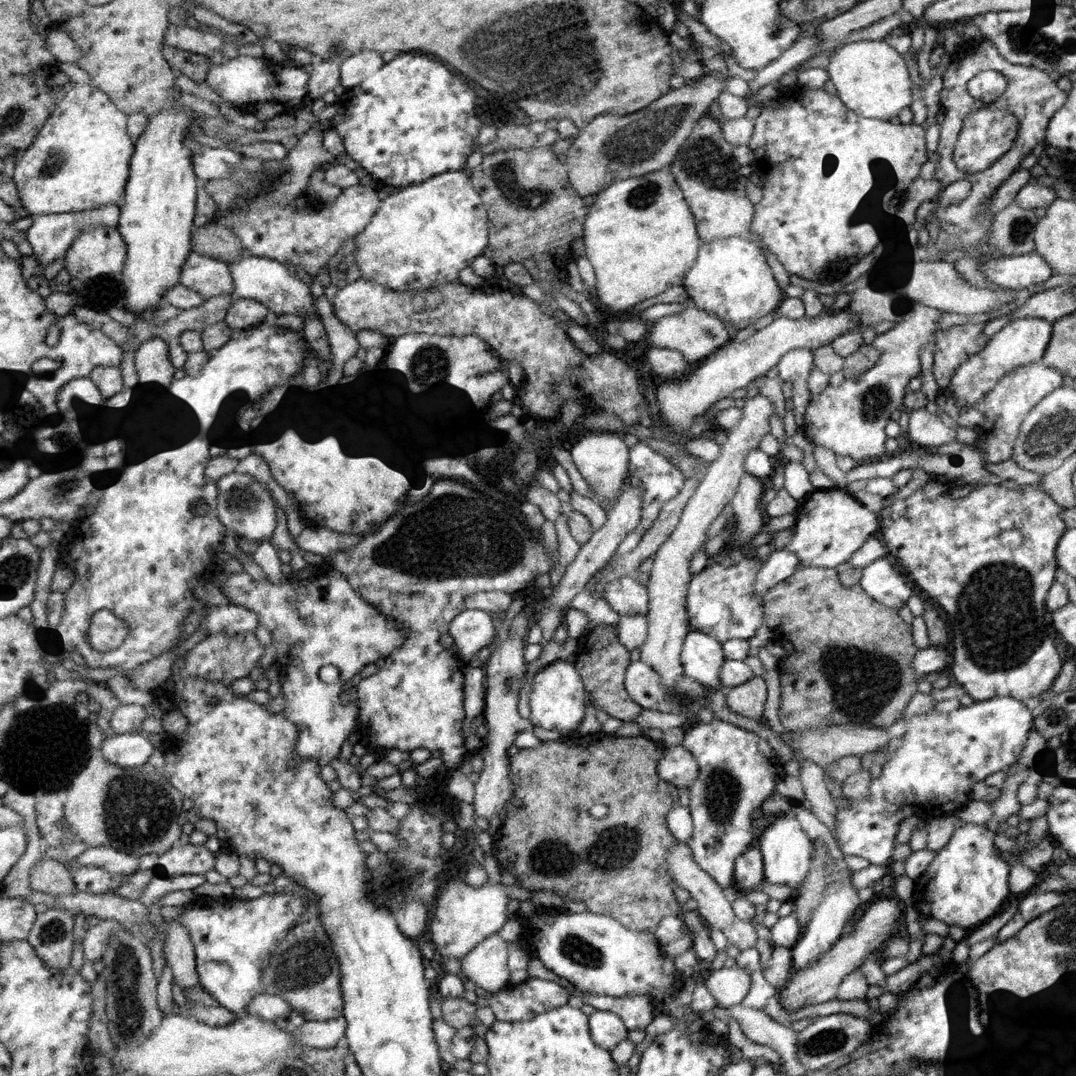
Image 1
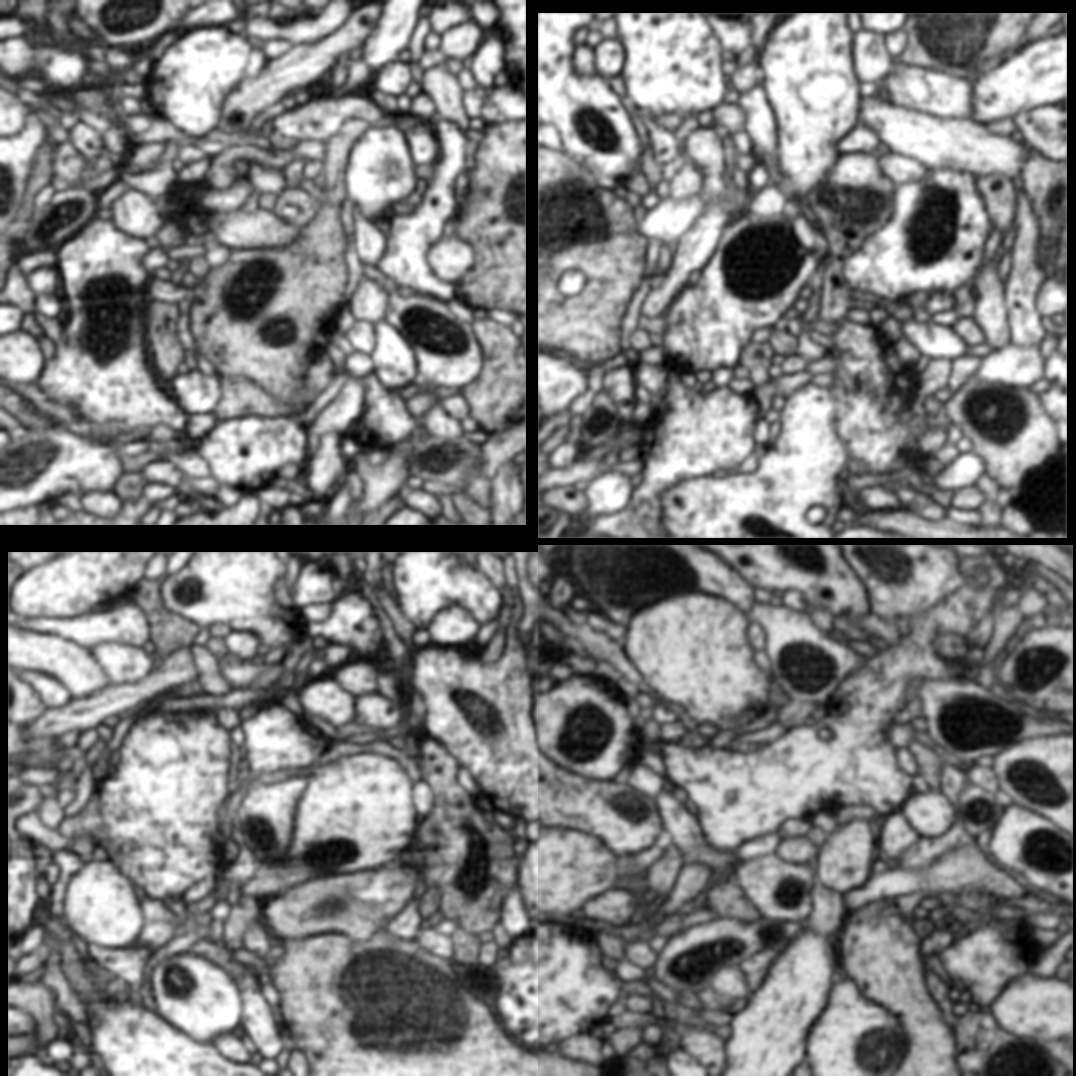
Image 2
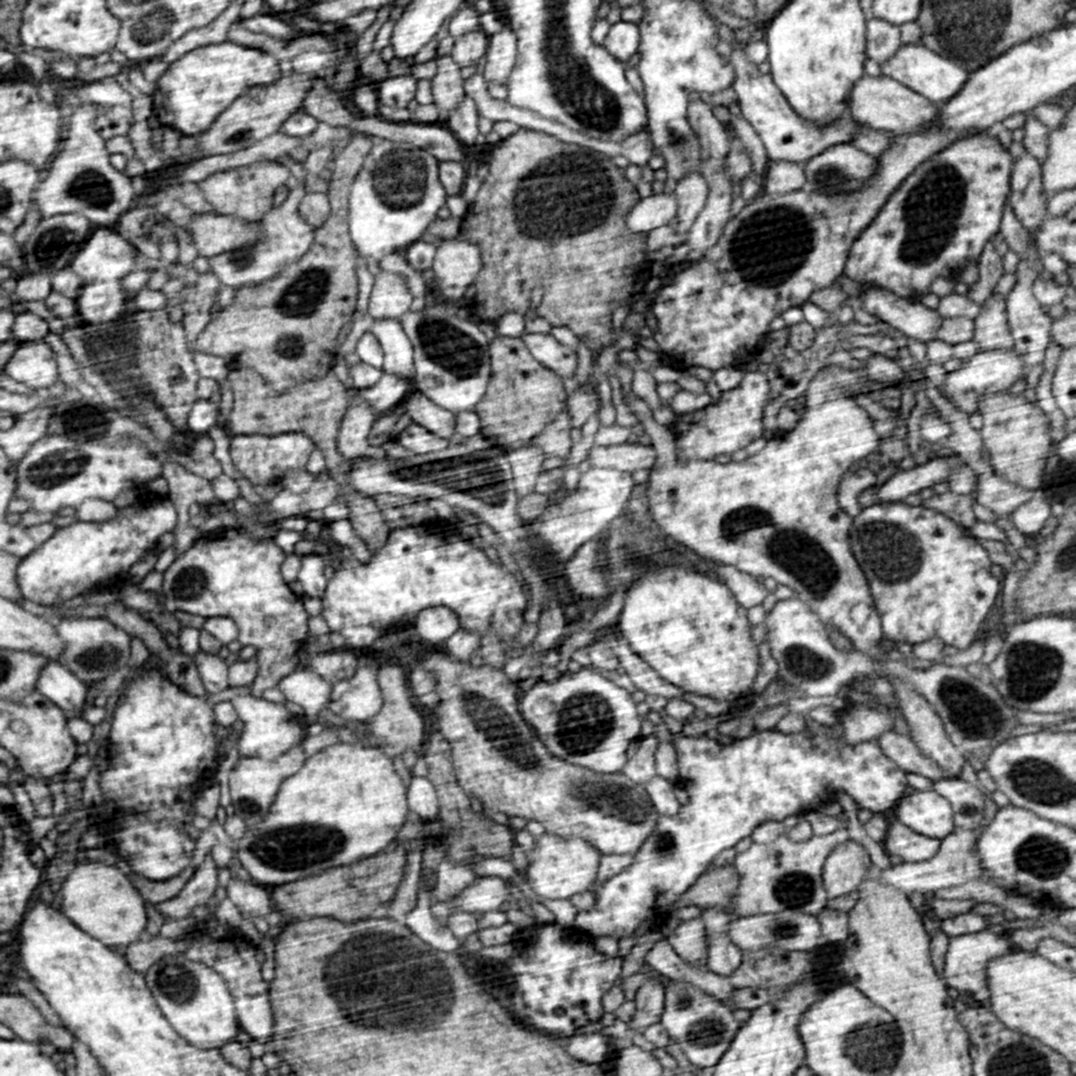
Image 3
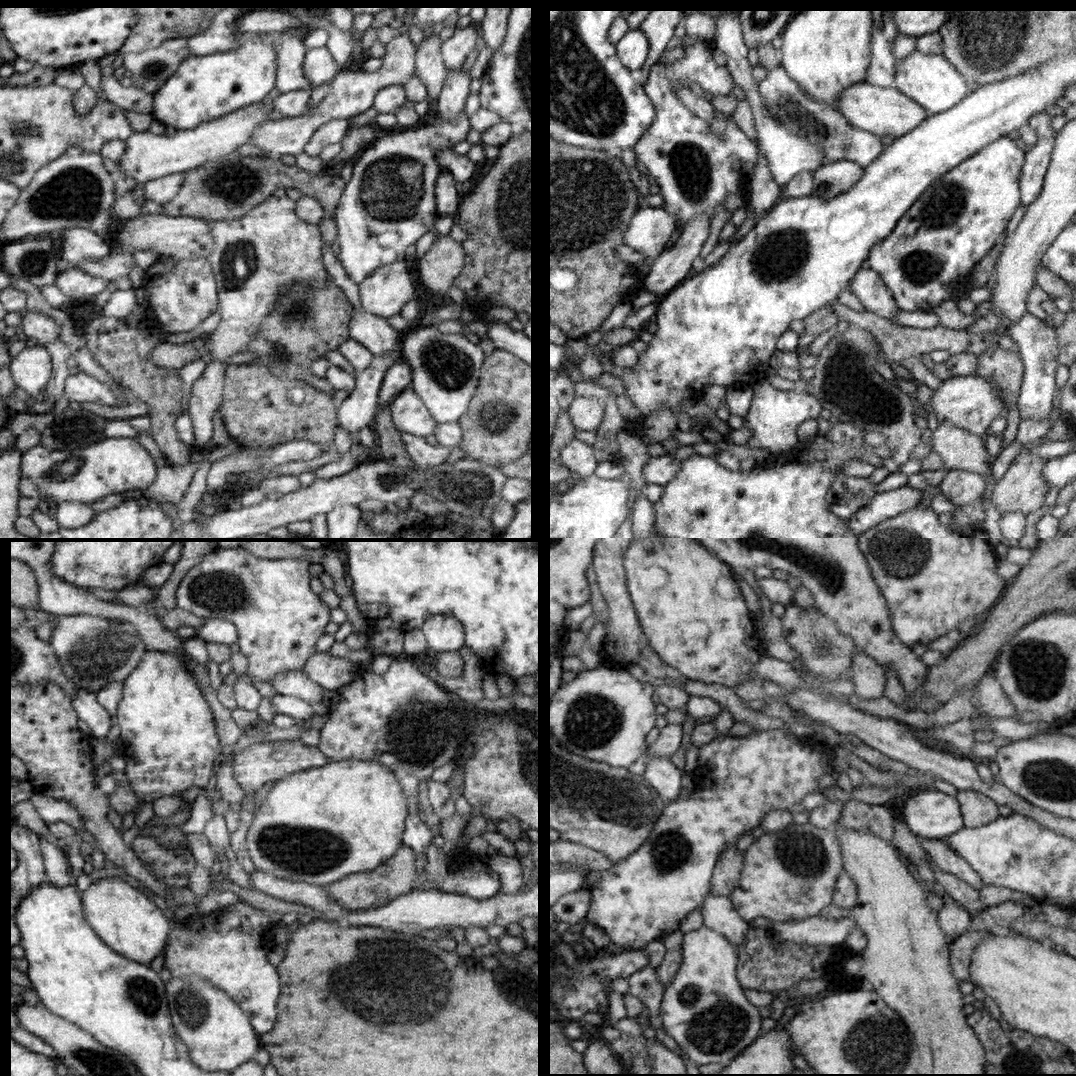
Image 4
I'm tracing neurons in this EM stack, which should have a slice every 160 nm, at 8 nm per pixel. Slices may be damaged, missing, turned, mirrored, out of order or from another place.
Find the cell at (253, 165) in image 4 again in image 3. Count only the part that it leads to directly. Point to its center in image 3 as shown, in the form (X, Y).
(248, 192)

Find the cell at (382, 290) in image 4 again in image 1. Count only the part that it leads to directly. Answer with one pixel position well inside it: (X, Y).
(748, 699)

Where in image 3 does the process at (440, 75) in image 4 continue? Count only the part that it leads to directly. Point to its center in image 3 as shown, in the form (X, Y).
(448, 87)

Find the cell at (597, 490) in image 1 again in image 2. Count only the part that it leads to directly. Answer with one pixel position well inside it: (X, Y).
(455, 627)

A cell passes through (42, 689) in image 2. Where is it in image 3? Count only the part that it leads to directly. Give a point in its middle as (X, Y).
(57, 681)

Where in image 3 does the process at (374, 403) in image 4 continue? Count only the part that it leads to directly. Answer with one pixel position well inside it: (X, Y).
(353, 438)

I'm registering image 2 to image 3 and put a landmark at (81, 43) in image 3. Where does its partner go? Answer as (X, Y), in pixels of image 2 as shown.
(68, 30)

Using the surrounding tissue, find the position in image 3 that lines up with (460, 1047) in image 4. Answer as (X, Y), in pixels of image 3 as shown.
(449, 1044)

